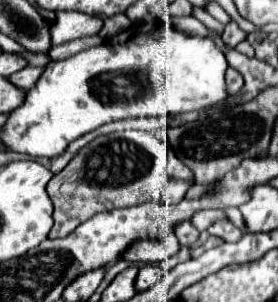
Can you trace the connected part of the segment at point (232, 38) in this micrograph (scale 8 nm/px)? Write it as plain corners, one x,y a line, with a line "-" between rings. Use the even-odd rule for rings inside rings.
231,20
231,22
225,26
225,32
223,32
221,38
223,38
223,42
225,42
227,46
237,46
241,40
247,38
247,32
241,30
235,20

